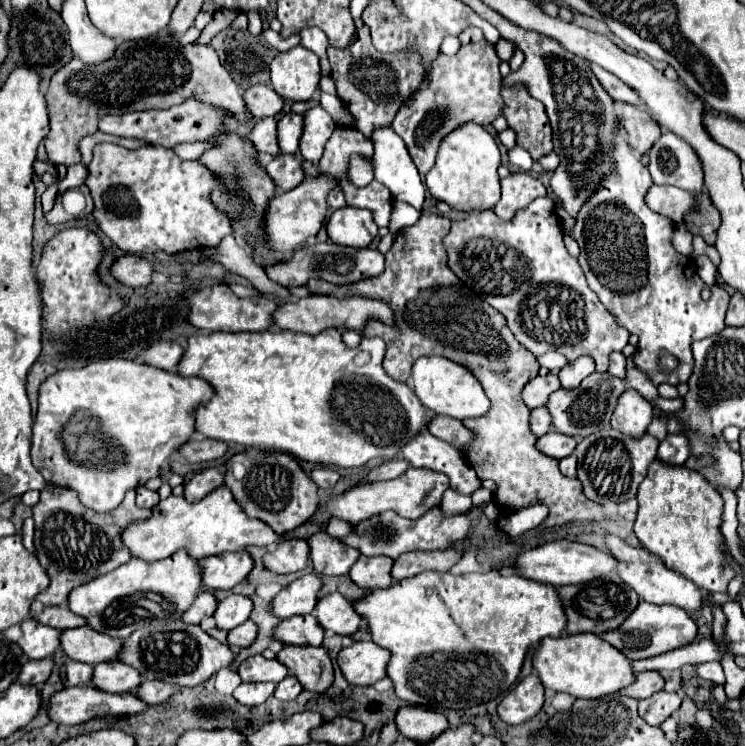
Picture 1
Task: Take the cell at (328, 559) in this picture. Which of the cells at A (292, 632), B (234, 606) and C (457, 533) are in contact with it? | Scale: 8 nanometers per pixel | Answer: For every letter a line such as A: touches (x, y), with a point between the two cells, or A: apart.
A: apart
B: apart
C: touches (350, 546)

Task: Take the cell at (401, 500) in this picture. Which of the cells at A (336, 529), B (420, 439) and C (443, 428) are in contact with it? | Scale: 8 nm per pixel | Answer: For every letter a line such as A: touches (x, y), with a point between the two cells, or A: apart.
A: touches (343, 519)
B: touches (435, 471)
C: apart

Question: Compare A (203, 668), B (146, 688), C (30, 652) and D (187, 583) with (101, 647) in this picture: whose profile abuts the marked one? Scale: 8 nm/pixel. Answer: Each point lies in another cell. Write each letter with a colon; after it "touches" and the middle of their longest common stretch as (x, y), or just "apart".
A: touches (119, 650)
B: apart
C: touches (59, 638)
D: touches (102, 633)

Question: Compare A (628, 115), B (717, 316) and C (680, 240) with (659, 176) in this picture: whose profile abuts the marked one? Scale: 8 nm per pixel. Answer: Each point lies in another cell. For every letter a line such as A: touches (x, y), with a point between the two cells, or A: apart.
A: touches (655, 142)
B: touches (649, 173)
C: apart

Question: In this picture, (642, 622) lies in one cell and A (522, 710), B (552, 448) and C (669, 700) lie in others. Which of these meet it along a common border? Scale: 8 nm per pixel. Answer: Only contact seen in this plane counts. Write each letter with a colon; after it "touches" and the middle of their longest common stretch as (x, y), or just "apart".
A: apart
B: apart
C: apart

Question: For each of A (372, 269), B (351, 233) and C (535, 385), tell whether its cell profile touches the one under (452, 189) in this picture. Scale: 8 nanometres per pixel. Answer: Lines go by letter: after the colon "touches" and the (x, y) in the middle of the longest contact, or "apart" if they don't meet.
A: apart
B: apart
C: apart

